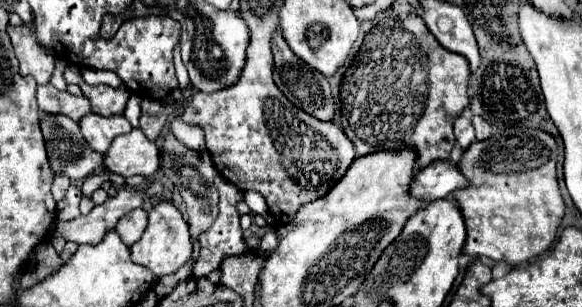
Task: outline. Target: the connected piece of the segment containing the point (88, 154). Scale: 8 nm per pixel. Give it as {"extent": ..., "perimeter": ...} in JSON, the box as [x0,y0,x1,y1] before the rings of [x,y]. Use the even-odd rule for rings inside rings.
{"extent":[41,115,105,181],"perimeter":[[[43,115],[41,119],[41,131],[45,137],[45,147],[49,155],[49,163],[55,175],[67,175],[71,181],[87,179],[97,169],[105,169],[103,155],[89,149],[85,139],[81,139],[81,127],[77,121],[69,119],[67,115]]]}

